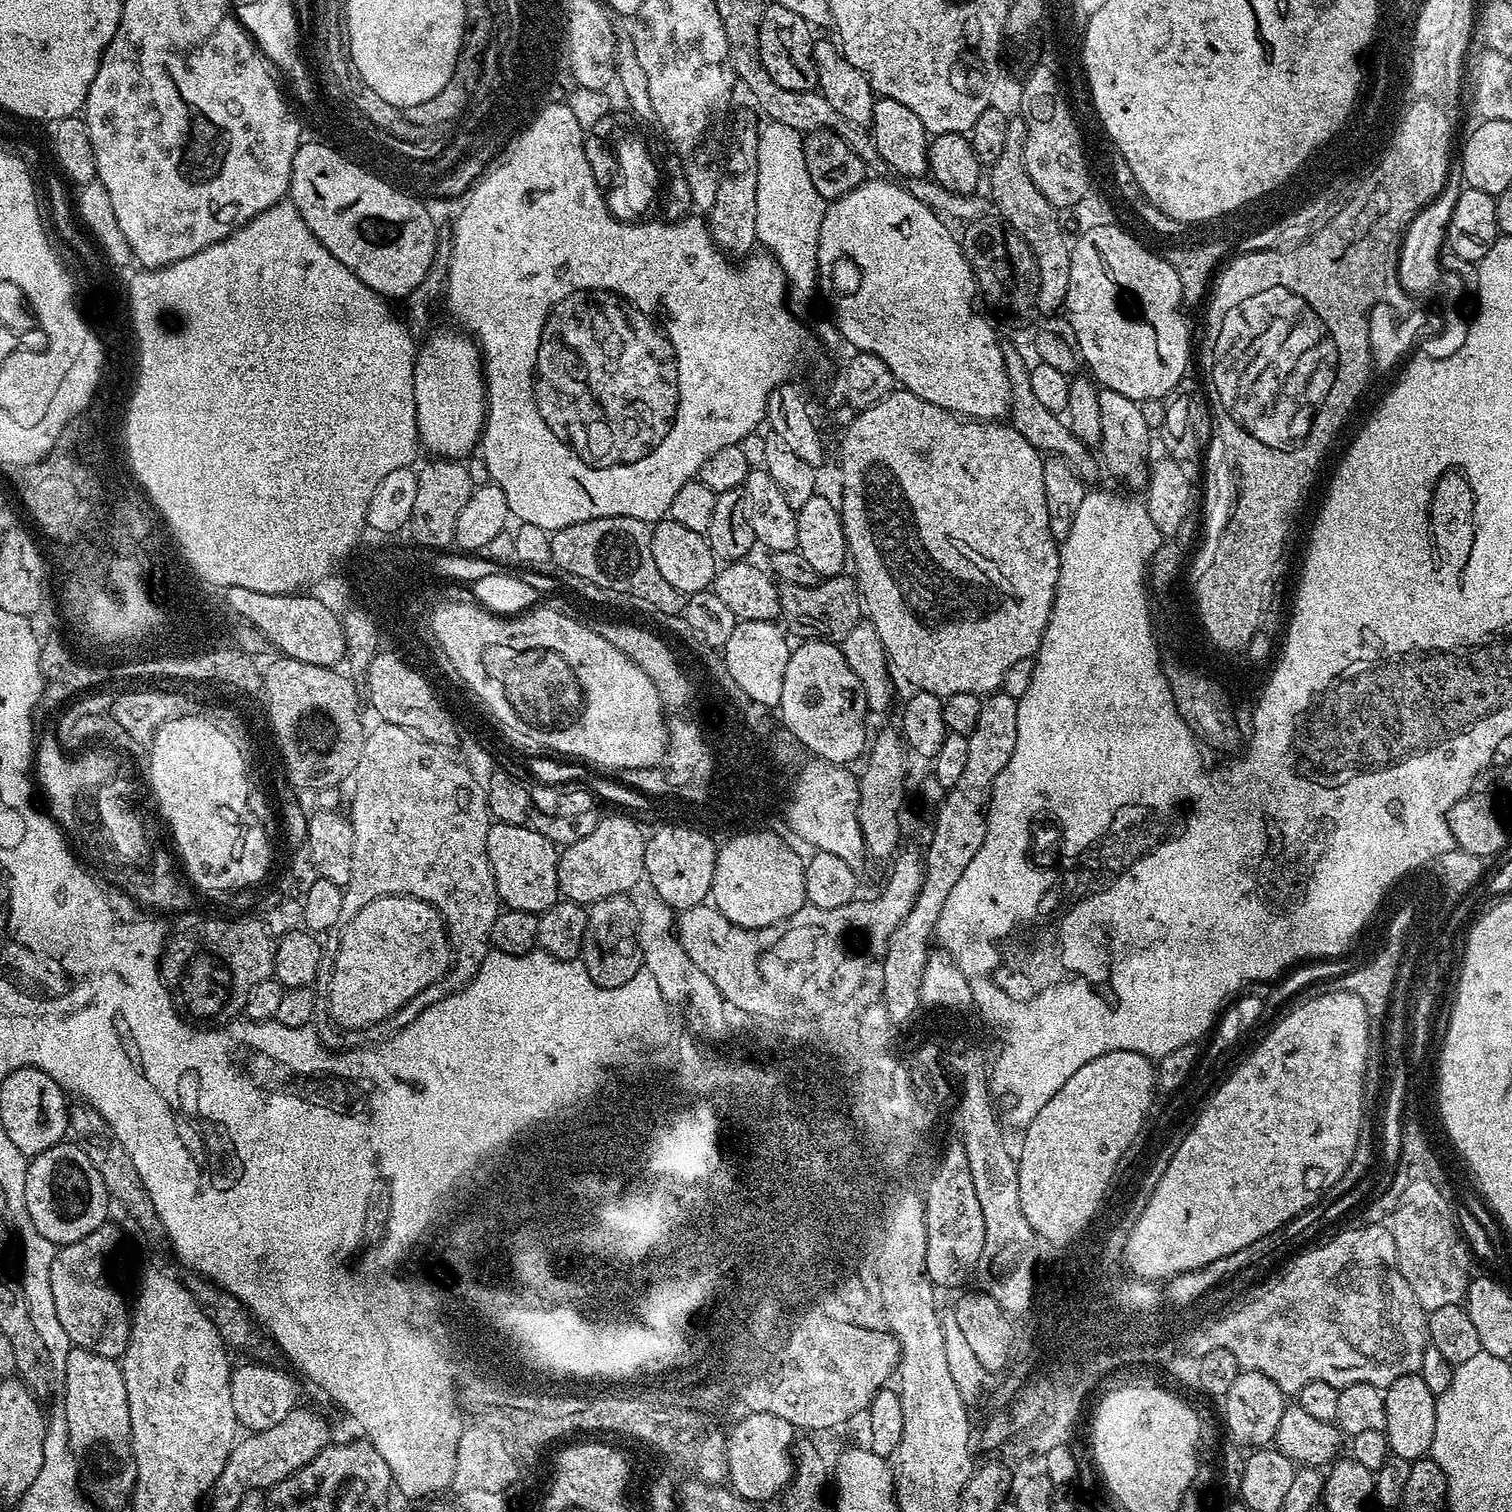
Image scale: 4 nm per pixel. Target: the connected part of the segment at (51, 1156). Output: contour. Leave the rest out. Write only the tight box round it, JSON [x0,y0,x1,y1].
[25,1142,109,1246]

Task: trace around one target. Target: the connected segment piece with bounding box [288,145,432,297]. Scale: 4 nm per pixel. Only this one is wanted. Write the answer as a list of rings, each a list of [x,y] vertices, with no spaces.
[[[333,146],[304,147],[300,151],[290,174],[288,196],[314,238],[379,296],[387,292],[406,294],[424,276],[428,256],[432,256],[428,216],[412,200],[396,196],[380,180],[372,180],[360,168],[345,163]]]

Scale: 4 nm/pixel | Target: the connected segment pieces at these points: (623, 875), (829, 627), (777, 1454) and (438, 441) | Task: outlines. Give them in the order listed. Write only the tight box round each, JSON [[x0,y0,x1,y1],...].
[[558,814,646,900],[779,575,862,642],[726,1414,794,1502],[414,331,486,458]]

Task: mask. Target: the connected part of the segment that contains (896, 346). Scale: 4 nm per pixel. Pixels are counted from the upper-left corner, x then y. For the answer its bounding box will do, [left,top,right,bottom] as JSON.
[818,179,1012,422]

